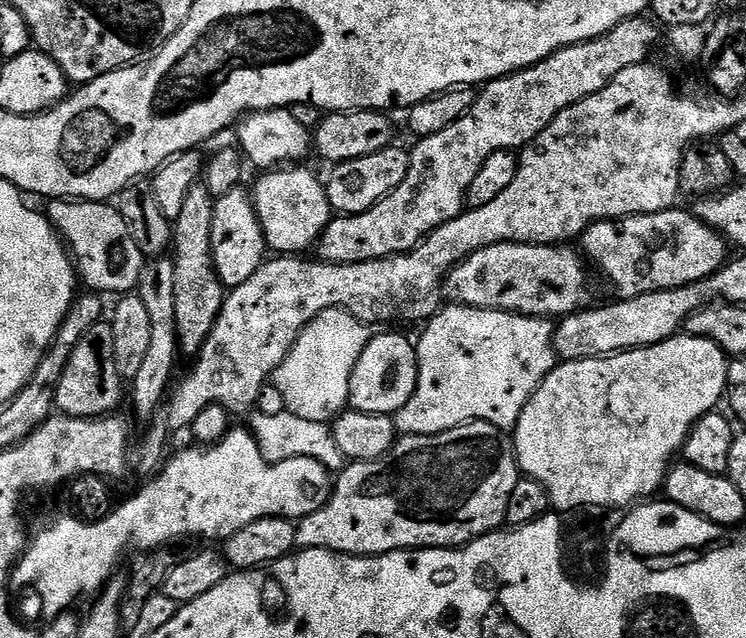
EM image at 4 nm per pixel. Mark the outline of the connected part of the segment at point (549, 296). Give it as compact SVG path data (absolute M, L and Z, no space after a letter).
M495 244L459 260L442 281L442 296L471 308L563 318L589 307L587 271L581 253L572 246Z

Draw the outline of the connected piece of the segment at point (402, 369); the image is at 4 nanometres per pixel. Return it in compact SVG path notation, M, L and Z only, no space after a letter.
M396 330L381 331L384 332L381 336L380 333L373 335L354 366L348 387L348 402L357 412L392 416L400 412L414 394L418 378L415 343L392 331Z

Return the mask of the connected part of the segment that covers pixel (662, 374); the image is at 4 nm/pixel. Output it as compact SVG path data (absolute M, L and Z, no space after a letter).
M677 334L660 344L650 344L647 348L629 348L627 352L616 352L612 356L596 356L593 360L570 360L557 363L552 373L540 384L540 389L528 399L528 405L522 410L520 420L514 429L516 445L516 461L520 464L521 473L529 480L537 480L548 492L551 505L558 508L578 508L580 506L598 506L600 508L618 508L626 504L635 505L645 496L652 498L664 487L664 478L673 463L672 455L679 453L684 447L684 439L690 434L692 427L699 422L707 412L717 407L716 403L725 399L728 383L729 357L712 340L701 336Z

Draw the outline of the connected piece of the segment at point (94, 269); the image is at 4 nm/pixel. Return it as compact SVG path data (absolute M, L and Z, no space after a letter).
M56 198L46 208L48 221L56 227L74 263L79 279L85 289L96 294L116 292L128 294L140 283L146 257L144 251L134 242L130 226L122 218L119 207L98 200L73 200Z

